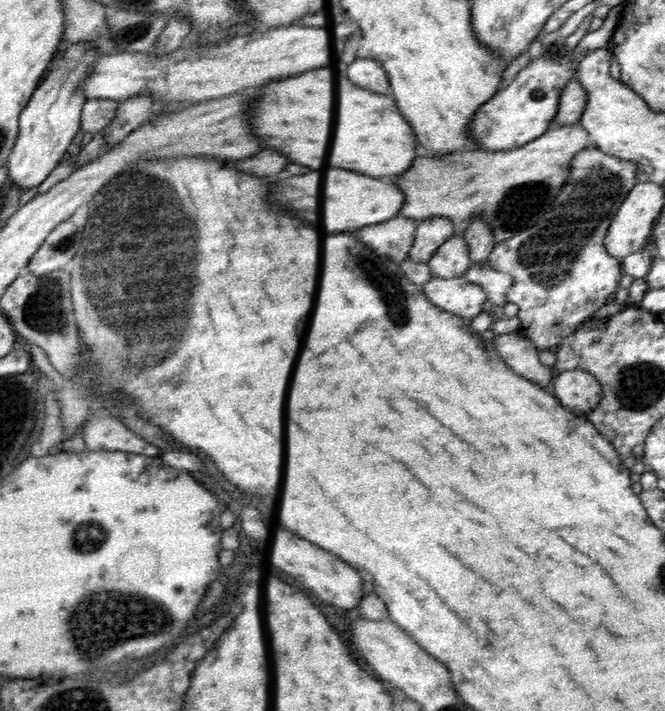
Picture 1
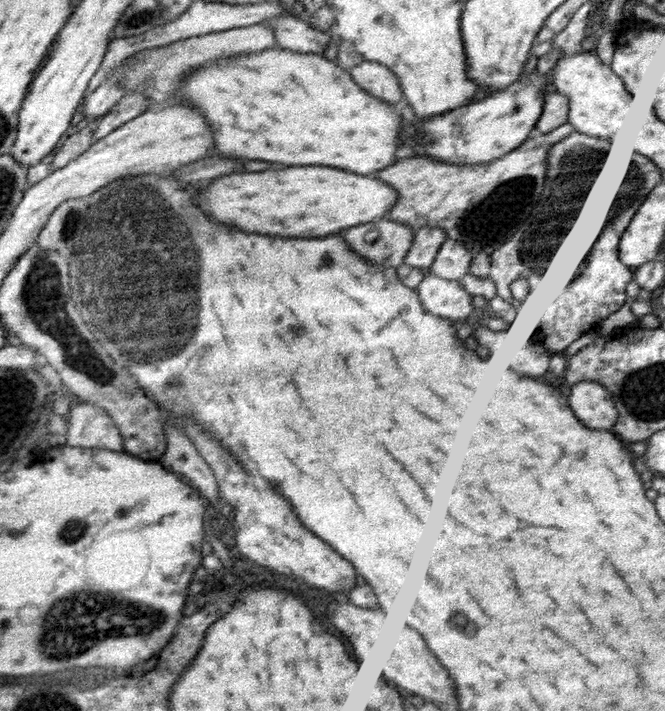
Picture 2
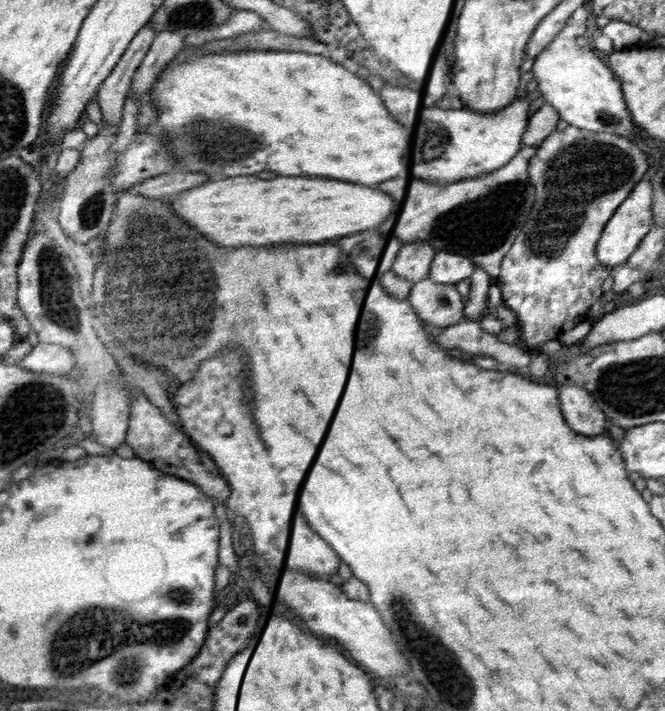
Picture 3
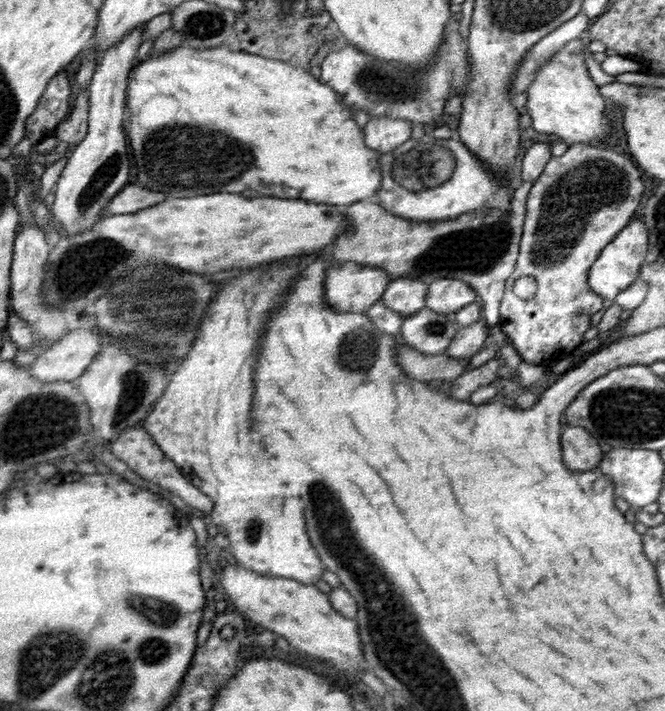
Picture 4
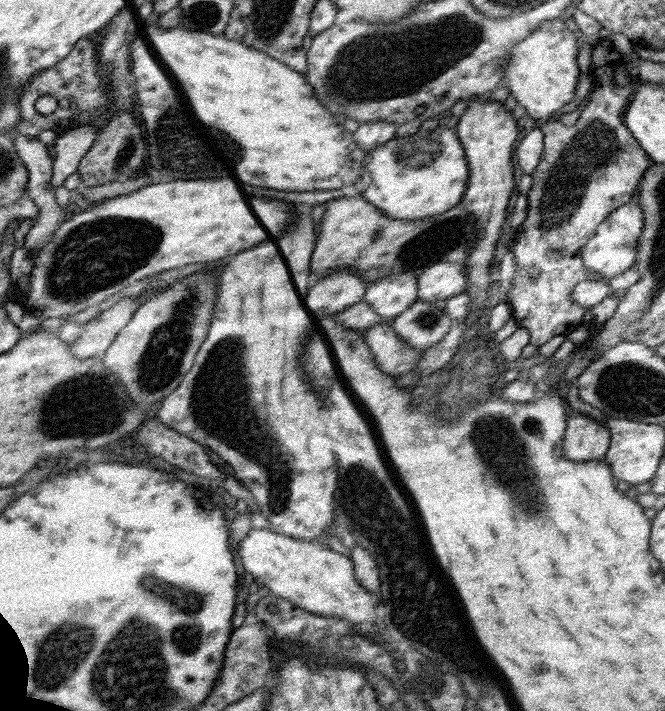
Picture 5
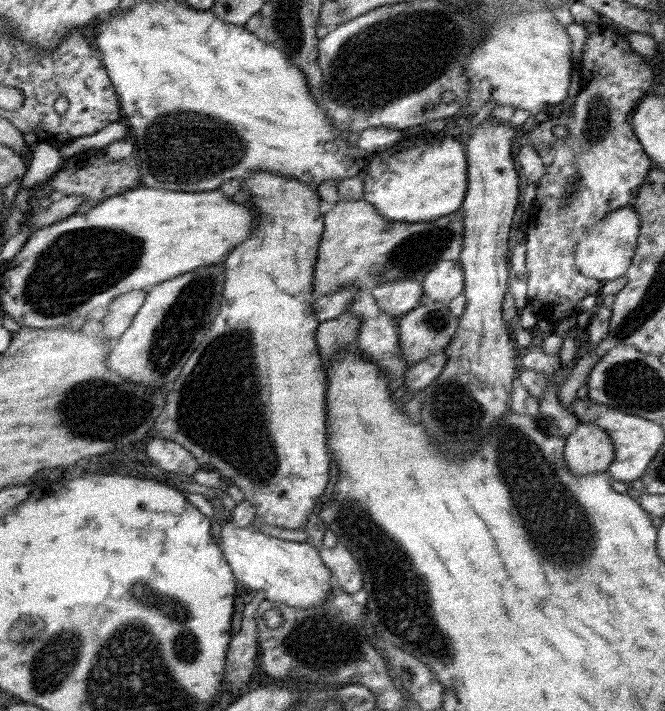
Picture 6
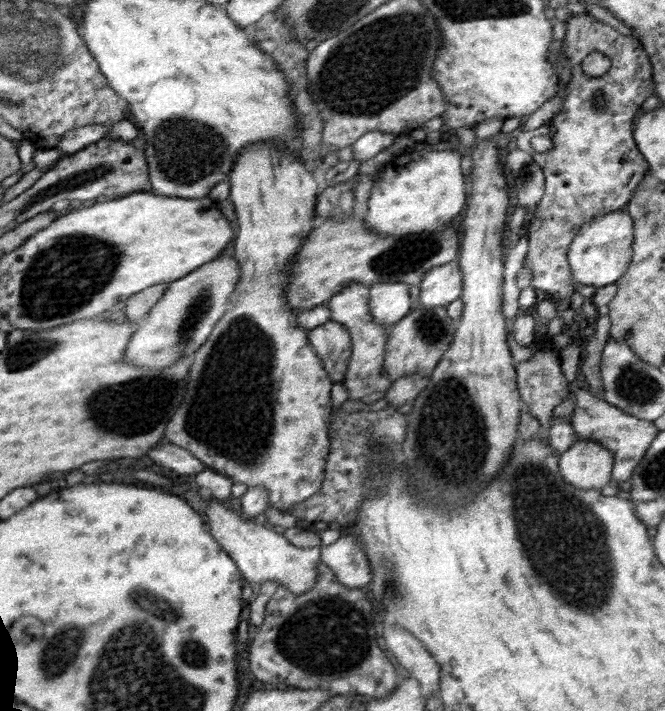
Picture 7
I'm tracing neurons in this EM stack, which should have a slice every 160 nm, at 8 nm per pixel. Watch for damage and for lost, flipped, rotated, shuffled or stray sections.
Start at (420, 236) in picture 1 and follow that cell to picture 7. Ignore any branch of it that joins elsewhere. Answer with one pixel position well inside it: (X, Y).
(389, 303)

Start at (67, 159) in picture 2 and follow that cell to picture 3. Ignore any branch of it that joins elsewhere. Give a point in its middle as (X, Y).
(116, 89)

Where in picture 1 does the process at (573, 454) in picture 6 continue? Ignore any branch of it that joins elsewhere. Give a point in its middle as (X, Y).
(576, 389)

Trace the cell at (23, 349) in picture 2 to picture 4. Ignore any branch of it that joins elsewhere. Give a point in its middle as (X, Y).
(69, 359)

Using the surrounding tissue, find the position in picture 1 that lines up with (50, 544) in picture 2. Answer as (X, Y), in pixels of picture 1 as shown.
(69, 550)

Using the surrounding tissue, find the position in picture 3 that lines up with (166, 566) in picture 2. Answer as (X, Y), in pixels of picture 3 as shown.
(182, 572)

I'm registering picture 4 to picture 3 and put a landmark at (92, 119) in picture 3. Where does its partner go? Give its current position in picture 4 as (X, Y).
(83, 131)

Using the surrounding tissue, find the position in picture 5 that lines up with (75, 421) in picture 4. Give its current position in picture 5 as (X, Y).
(93, 404)

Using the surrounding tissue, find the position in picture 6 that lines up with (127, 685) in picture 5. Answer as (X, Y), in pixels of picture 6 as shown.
(121, 688)

